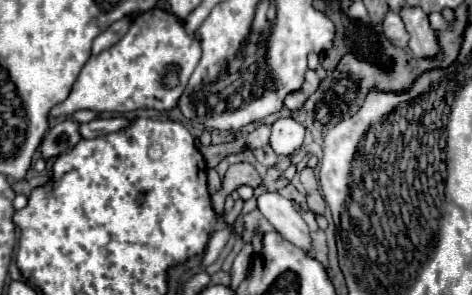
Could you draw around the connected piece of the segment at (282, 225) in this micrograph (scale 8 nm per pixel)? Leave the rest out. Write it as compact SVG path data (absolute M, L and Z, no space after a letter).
M266 191L258 195L258 209L284 239L302 249L310 249L310 229L292 207L290 199L282 197L278 191Z

